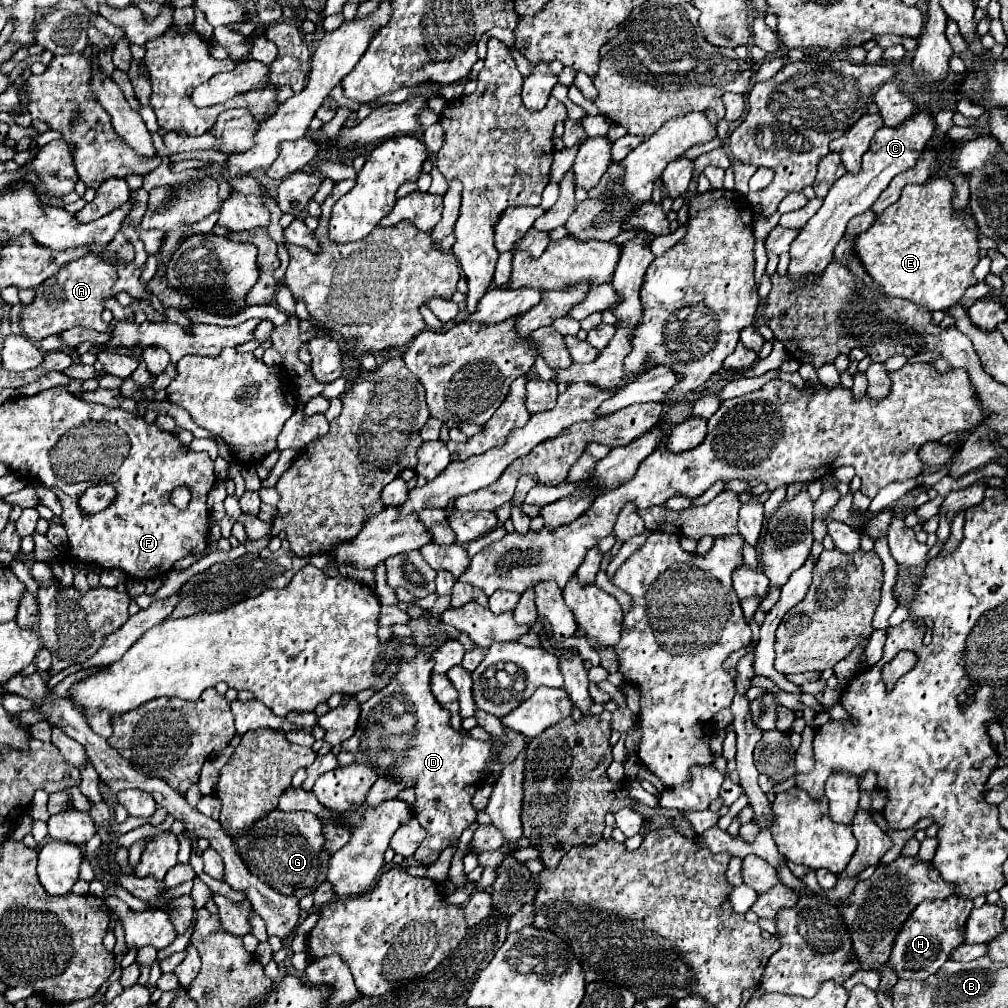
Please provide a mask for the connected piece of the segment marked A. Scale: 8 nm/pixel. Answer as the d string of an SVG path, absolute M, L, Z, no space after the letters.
M83 256L75 262L69 262L59 270L57 278L47 278L37 290L35 290L35 300L31 304L23 306L21 312L21 330L23 334L39 342L47 336L59 334L61 330L73 328L73 326L85 326L93 328L97 332L105 332L109 328L107 322L103 322L101 312L103 312L103 302L105 298L111 298L111 288L117 282L117 268L103 262L99 256Z

